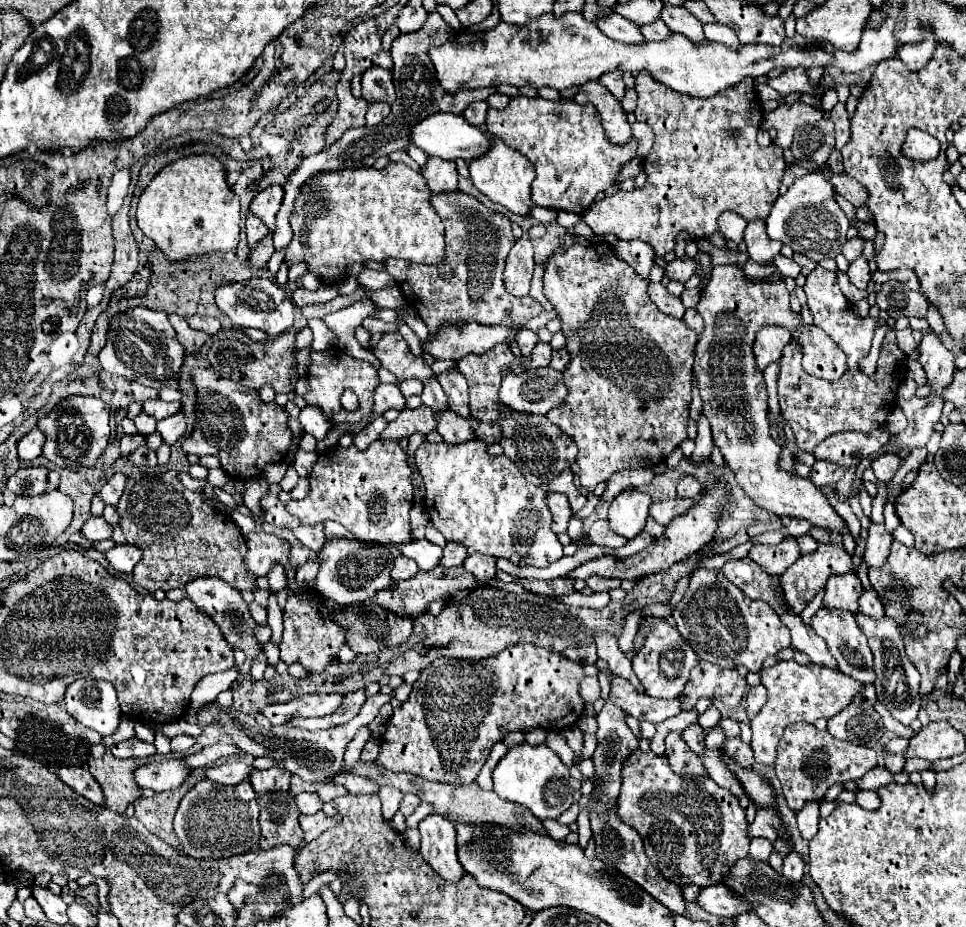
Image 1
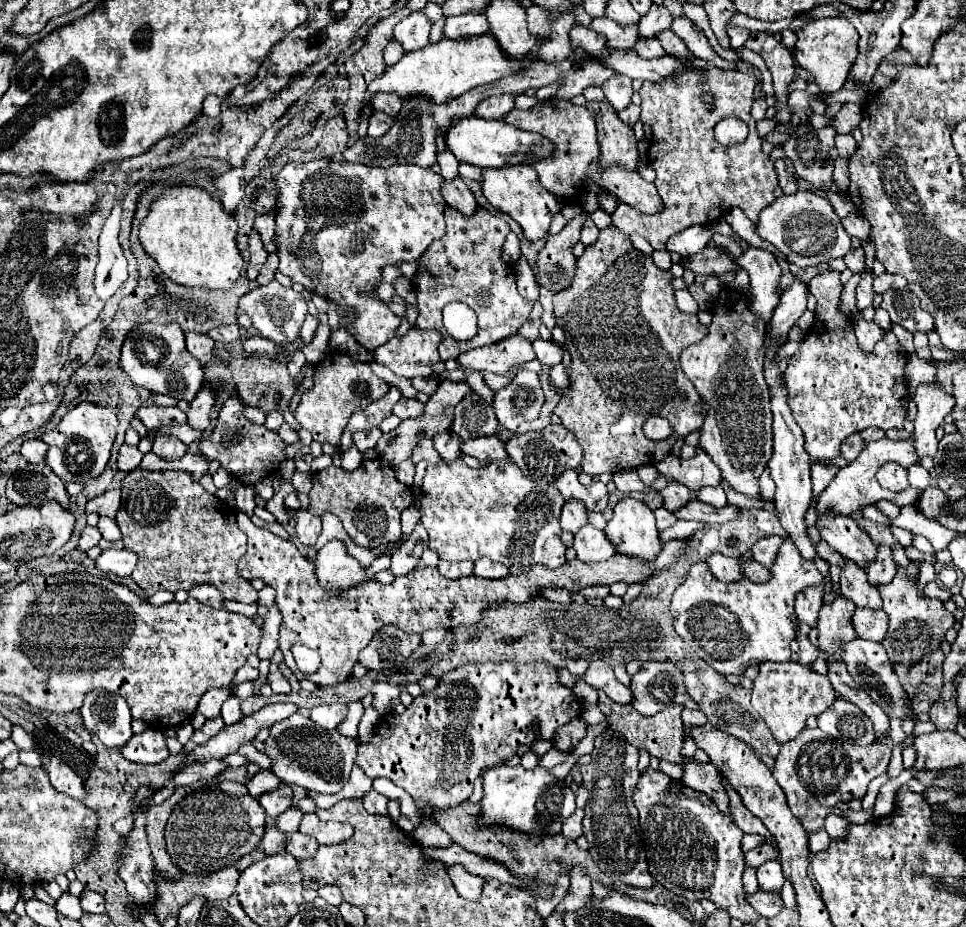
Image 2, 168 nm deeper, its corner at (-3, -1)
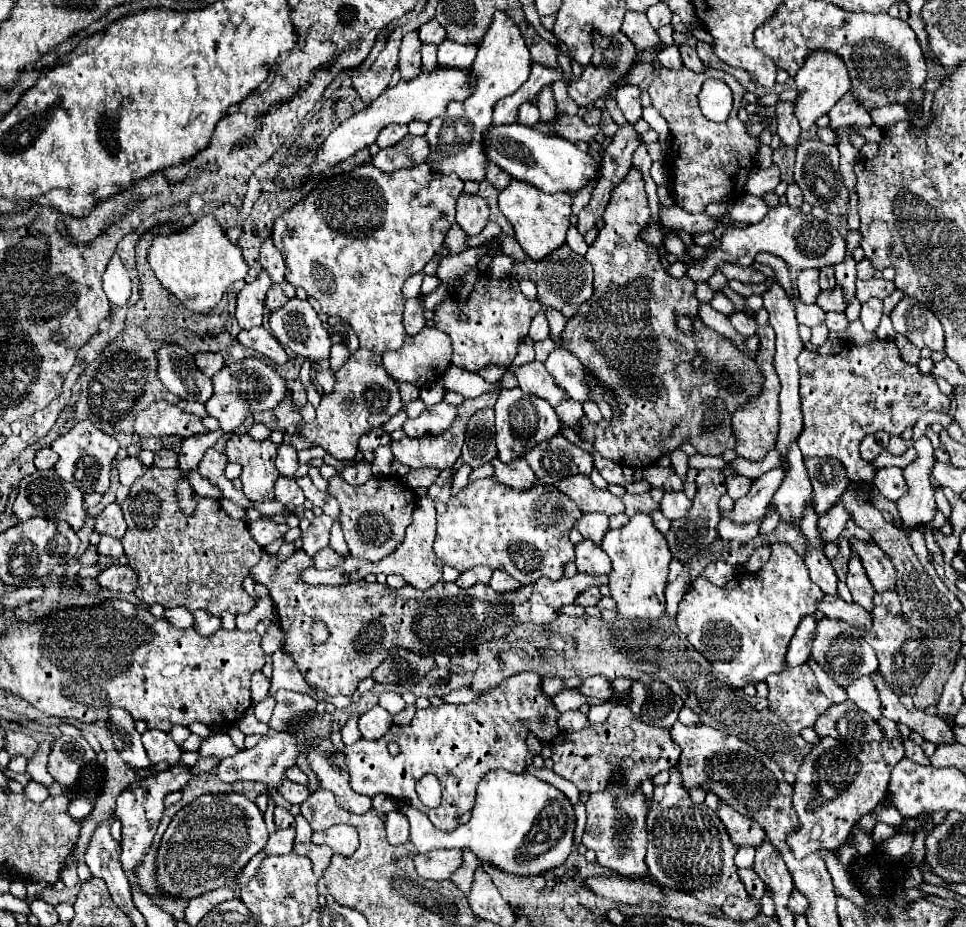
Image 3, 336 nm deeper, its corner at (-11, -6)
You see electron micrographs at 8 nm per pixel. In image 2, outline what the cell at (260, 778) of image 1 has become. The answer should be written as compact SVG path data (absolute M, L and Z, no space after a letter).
M279 784L277 790L261 794L257 800L265 808L267 816L271 820L275 820L279 814L283 814L291 806L291 802L293 802L293 790L287 784Z

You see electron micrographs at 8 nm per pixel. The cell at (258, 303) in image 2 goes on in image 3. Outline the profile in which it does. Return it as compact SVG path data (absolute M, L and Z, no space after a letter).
M297 297L291 299L291 301L287 301L285 307L281 307L281 309L277 309L277 311L271 313L269 327L271 327L271 333L275 335L275 339L285 349L289 349L289 353L293 353L293 355L305 357L305 359L309 359L313 363L323 361L323 359L329 357L329 349L331 349L329 333L323 327L323 323L317 317L317 313L313 311L313 307L309 305L309 301L303 301L303 299L297 299Z

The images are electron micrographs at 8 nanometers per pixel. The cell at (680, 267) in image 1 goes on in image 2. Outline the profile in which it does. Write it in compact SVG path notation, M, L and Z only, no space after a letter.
M705 246L701 252L693 254L693 256L687 256L685 260L681 260L681 266L691 270L693 274L723 274L723 272L735 272L737 270L737 264L731 256L711 248L711 246Z

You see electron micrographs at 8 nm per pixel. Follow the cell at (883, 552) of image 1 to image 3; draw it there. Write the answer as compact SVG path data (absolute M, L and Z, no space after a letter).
M875 593L873 603L875 603L875 607L877 607L877 605L887 607L887 611L893 613L893 615L901 615L901 605L899 605L897 593Z

